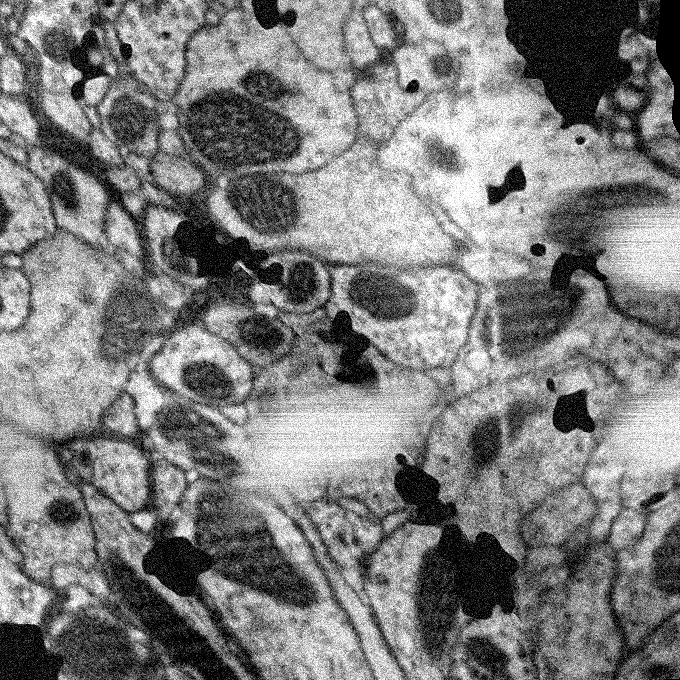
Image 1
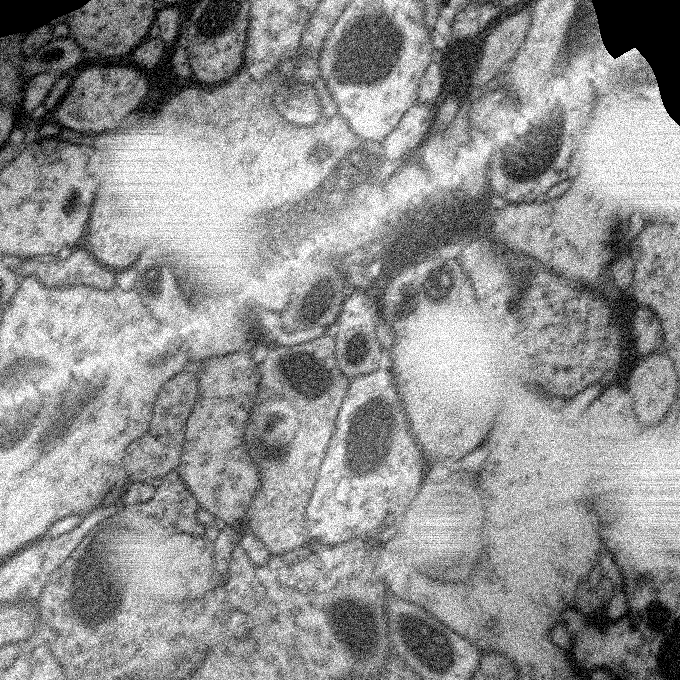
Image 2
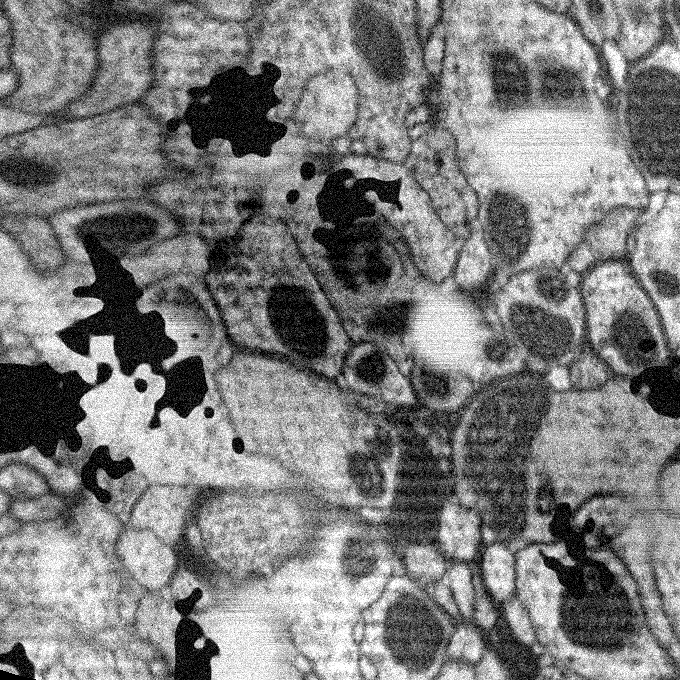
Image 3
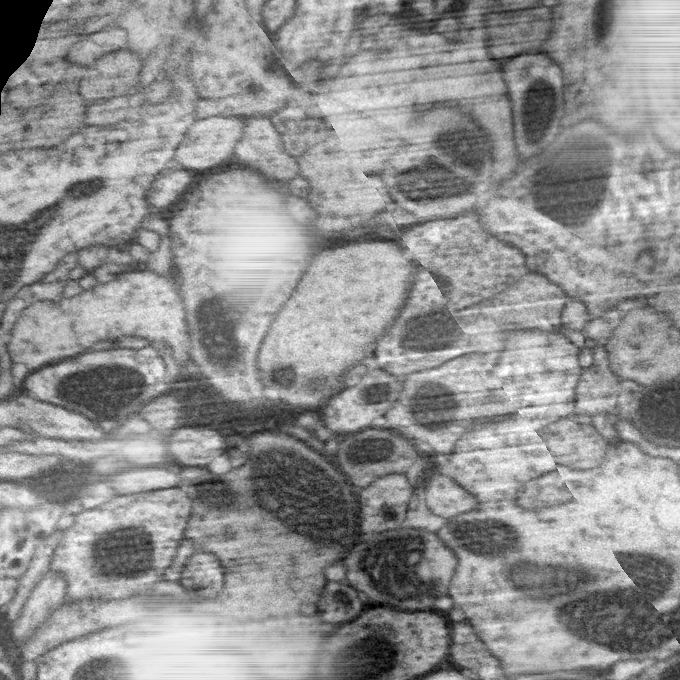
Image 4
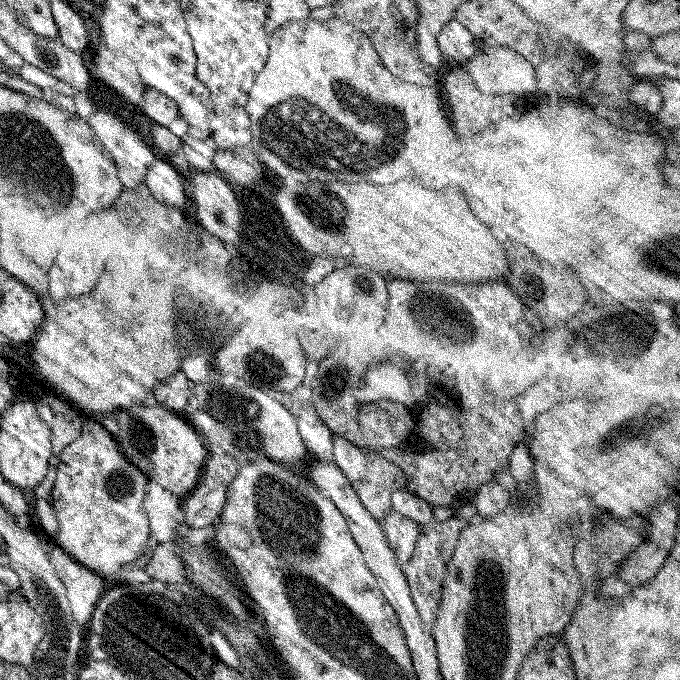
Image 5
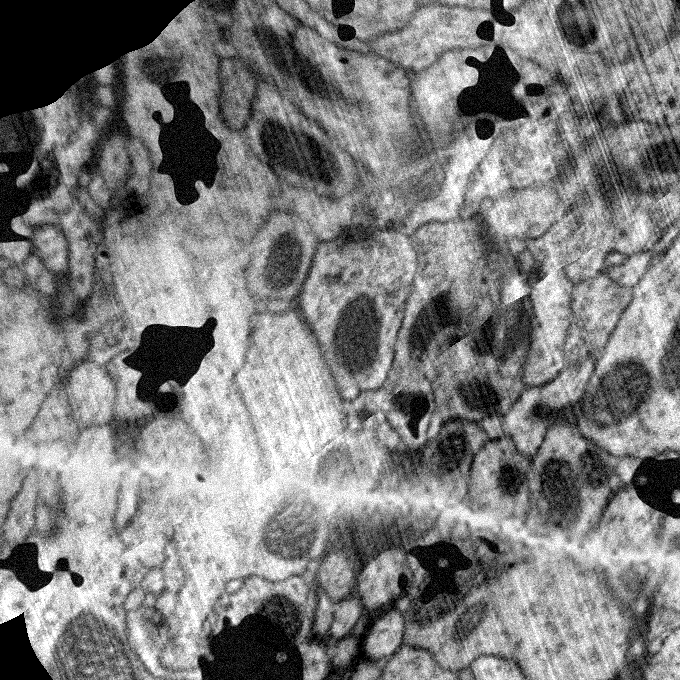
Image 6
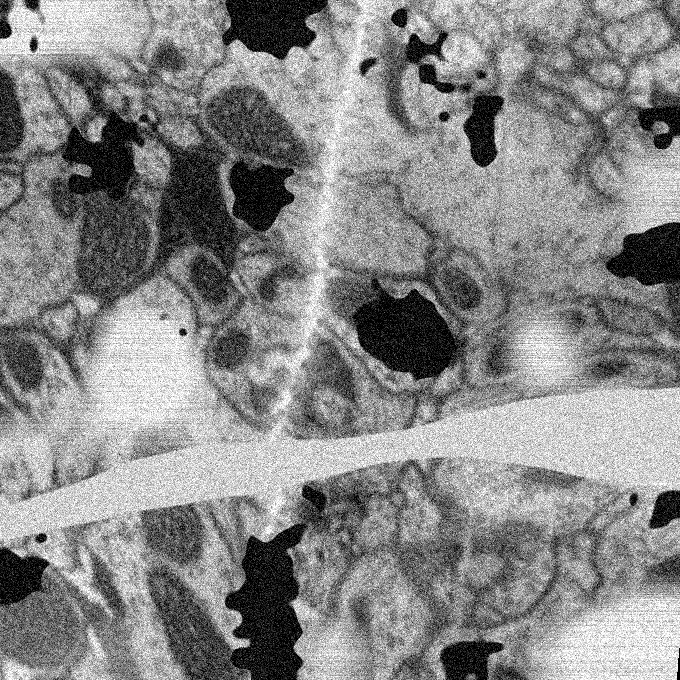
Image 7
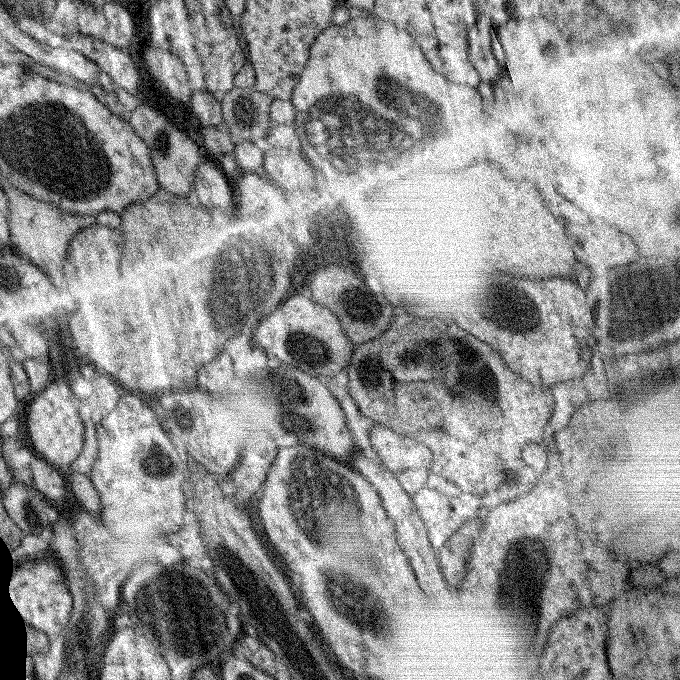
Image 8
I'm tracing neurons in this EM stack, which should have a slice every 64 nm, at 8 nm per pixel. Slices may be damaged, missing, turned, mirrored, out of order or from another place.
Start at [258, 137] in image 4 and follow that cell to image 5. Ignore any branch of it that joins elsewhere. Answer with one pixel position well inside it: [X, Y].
[470, 111]

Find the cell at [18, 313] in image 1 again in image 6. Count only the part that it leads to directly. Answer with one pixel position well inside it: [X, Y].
[495, 678]

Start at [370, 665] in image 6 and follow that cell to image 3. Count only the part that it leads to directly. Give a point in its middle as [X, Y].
[518, 620]

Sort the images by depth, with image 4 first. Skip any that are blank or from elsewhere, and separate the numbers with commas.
4, 2, 3, 6, 7, 5, 8, 1

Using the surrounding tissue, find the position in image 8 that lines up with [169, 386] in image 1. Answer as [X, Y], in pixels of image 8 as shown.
[274, 354]

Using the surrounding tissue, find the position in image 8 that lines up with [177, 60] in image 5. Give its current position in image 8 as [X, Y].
[222, 50]

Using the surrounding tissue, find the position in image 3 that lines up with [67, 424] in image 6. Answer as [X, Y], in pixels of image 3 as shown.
[148, 582]

